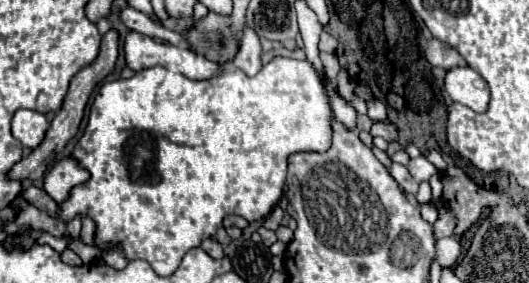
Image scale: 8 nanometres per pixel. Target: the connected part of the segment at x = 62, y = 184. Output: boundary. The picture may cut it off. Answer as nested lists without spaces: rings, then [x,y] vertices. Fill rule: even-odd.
[[[64,157],[60,159],[44,177],[44,191],[60,205],[70,199],[70,193],[74,187],[86,183],[90,179],[90,173],[80,167],[78,159]]]

